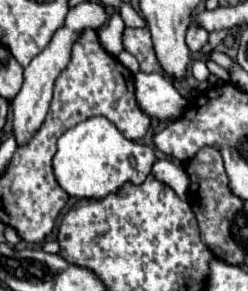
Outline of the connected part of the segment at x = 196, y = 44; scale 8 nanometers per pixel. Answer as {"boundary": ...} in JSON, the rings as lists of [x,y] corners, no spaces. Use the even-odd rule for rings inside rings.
{"boundary":[[[191,23],[187,29],[187,35],[185,35],[185,41],[187,41],[187,47],[191,53],[199,53],[207,43],[207,31],[201,25]]]}

